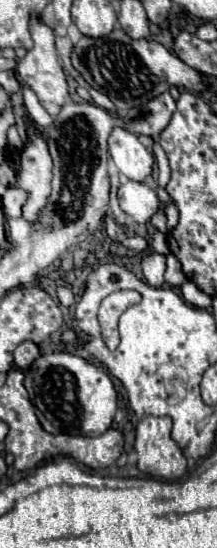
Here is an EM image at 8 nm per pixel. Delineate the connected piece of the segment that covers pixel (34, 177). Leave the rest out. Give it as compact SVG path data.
M31 122L27 124L27 132L31 136L31 142L23 148L21 154L21 170L17 186L27 194L27 202L23 204L23 218L27 222L37 222L49 202L53 162L45 140L33 128Z

